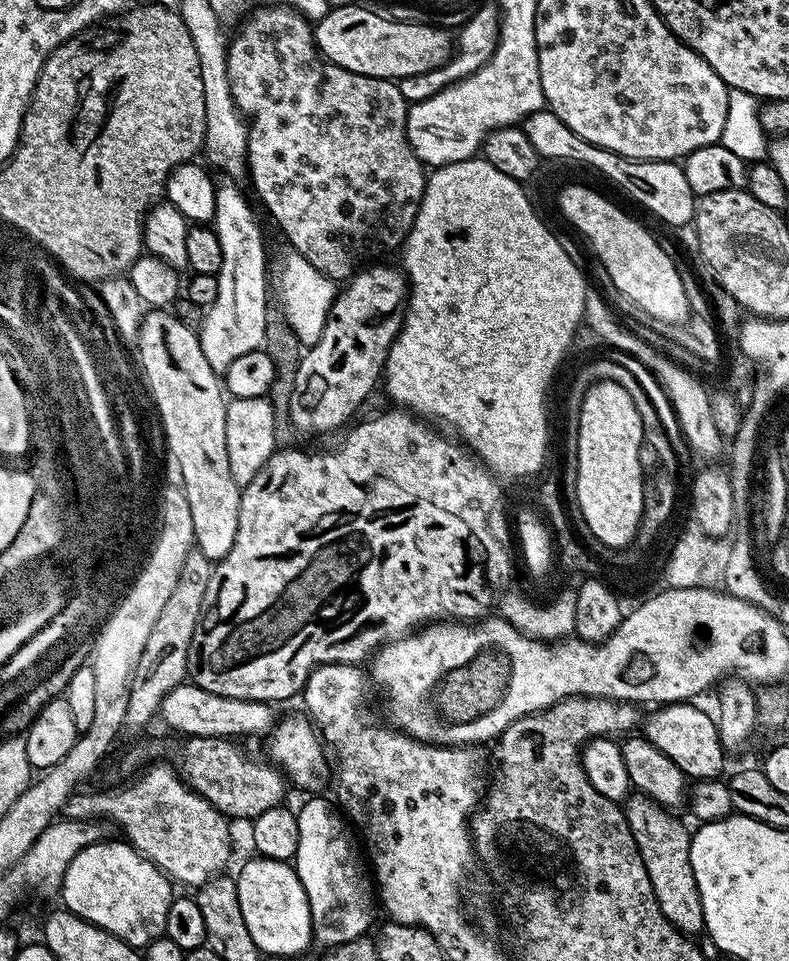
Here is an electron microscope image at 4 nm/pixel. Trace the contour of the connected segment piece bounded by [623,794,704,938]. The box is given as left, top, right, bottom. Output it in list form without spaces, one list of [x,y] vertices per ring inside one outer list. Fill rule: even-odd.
[[[643,794],[629,795],[623,810],[626,822],[634,834],[634,842],[642,854],[646,874],[650,874],[650,886],[654,886],[654,894],[658,898],[662,914],[685,936],[699,937],[704,932],[704,915],[702,898],[698,894],[698,882],[694,878],[694,866],[690,862],[690,828],[687,828],[676,814]]]

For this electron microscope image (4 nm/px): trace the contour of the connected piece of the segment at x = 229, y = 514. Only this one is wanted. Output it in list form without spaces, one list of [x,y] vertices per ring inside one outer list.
[[[145,311],[140,324],[138,348],[138,368],[142,373],[147,395],[154,405],[155,415],[156,412],[160,415],[160,424],[164,427],[161,428],[162,434],[168,445],[168,456],[177,464],[185,479],[184,492],[190,504],[195,547],[202,554],[206,554],[208,560],[219,562],[232,549],[234,538],[238,534],[241,489],[241,485],[236,484],[230,474],[230,458],[226,446],[226,392],[222,387],[221,377],[210,366],[210,362],[206,362],[199,335],[184,326],[171,311]]]

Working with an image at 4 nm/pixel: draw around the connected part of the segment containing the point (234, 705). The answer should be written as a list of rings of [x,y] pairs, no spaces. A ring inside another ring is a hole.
[[[185,682],[177,686],[160,706],[159,719],[165,720],[176,732],[181,732],[181,737],[190,736],[222,736],[225,738],[241,738],[240,736],[264,736],[271,733],[277,723],[278,715],[271,703],[262,700],[235,700],[234,698],[222,698],[218,694],[210,694],[210,690],[202,690],[198,685]]]

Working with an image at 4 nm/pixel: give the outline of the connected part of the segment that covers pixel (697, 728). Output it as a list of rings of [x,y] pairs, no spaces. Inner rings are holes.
[[[677,702],[657,707],[649,720],[647,717],[642,732],[648,741],[658,746],[662,754],[669,756],[684,771],[685,777],[693,781],[714,780],[721,775],[726,759],[724,747],[720,745],[720,730],[713,717],[711,720],[694,705],[692,702]]]

